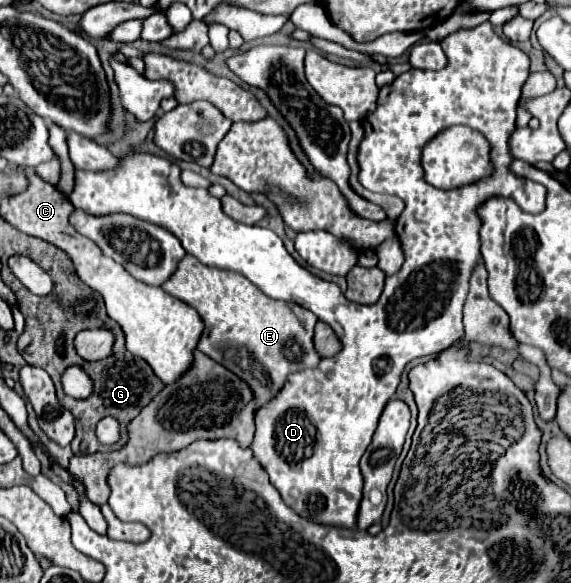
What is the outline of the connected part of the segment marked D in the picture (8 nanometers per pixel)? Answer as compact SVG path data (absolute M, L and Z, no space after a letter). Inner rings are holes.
M482 23L474 29L456 31L450 37L442 39L440 45L448 57L444 69L410 69L398 75L390 85L380 89L376 111L362 121L366 135L358 149L360 183L376 193L398 195L406 203L402 215L396 219L396 235L400 237L406 261L396 275L386 279L380 299L372 305L348 301L336 283L322 281L320 277L312 275L308 269L298 265L274 231L262 229L258 225L250 227L238 223L222 211L220 199L212 197L206 189L184 187L180 181L180 167L172 159L162 159L138 151L120 159L122 165L114 171L76 171L76 187L70 193L72 205L84 209L86 213L92 213L94 217L126 213L168 229L172 235L180 239L182 247L204 265L242 273L268 297L280 301L294 301L310 309L320 321L328 323L334 329L334 333L344 345L342 351L330 359L324 359L314 369L304 369L288 377L284 389L256 415L258 421L252 443L254 457L258 459L258 463L264 465L264 471L270 475L270 483L278 489L284 503L306 521L318 525L332 525L344 529L356 527L356 513L362 499L364 483L358 461L370 445L384 405L388 403L388 399L392 399L400 383L400 373L412 359L436 355L438 351L446 349L464 335L462 305L468 295L470 275L480 261L480 205L492 197L506 197L514 199L524 211L532 214L542 213L546 209L546 187L536 181L518 177L510 171L510 163L514 161L514 157L510 157L508 141L516 127L516 105L520 99L520 89L528 77L530 57L518 47L512 47L508 41L498 37L490 23ZM438 125L468 125L484 133L484 137L490 141L494 149L494 173L490 177L484 177L476 183L458 189L444 191L430 187L424 179L422 149L426 141L438 135Z

